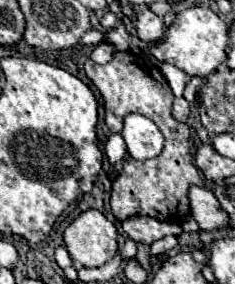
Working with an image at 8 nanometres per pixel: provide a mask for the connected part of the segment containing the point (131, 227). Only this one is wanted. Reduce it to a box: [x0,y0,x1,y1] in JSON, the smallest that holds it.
[121,215,183,245]

